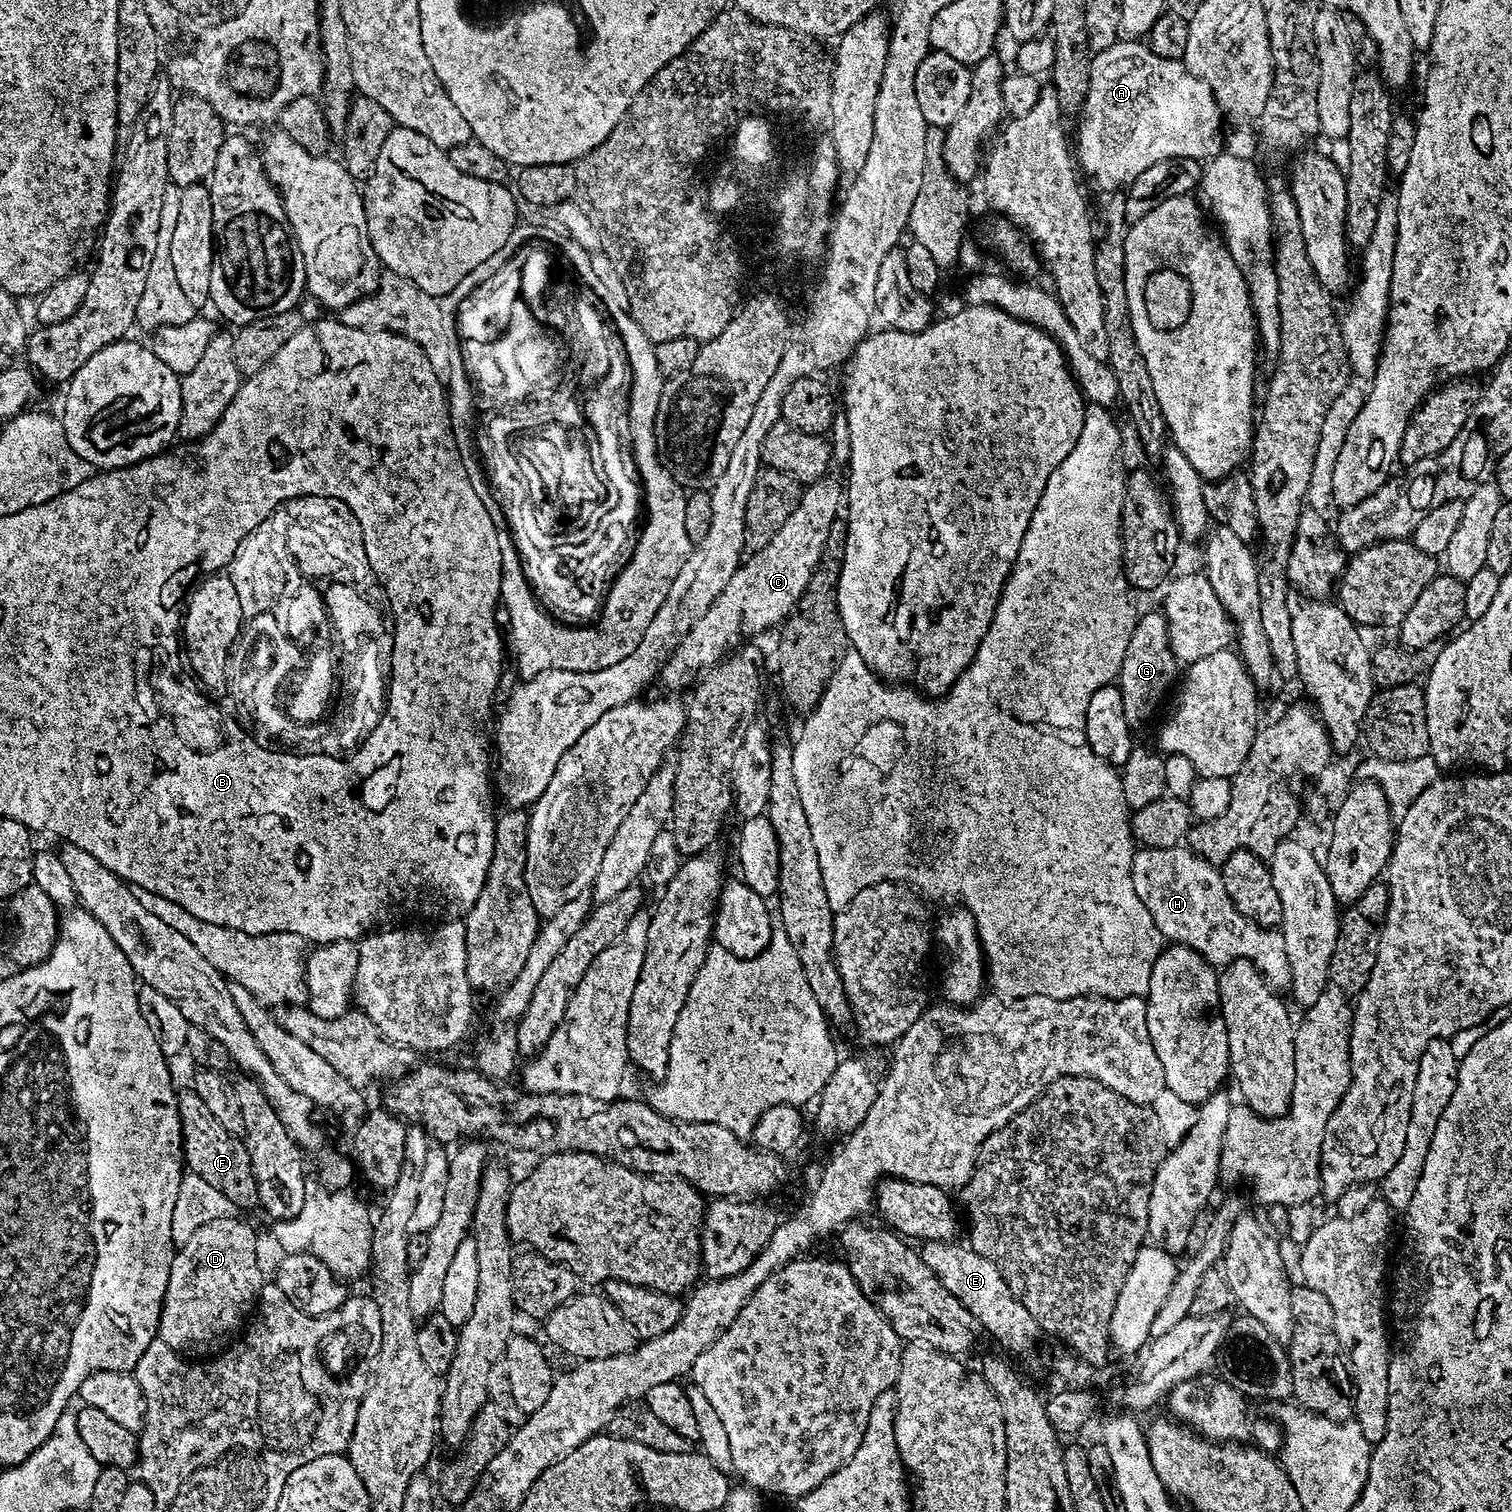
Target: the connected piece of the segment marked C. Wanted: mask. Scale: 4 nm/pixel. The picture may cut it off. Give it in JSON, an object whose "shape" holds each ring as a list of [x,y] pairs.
{"shape":[[[829,474],[823,476],[821,480],[816,480],[807,485],[801,491],[798,506],[794,506],[794,514],[782,522],[782,530],[762,546],[762,550],[751,553],[741,563],[738,570],[734,570],[734,578],[726,582],[726,590],[714,598],[710,610],[694,622],[694,626],[688,632],[681,635],[680,640],[676,643],[676,649],[668,655],[667,662],[660,667],[659,683],[664,683],[669,688],[669,693],[680,694],[685,690],[691,689],[697,683],[698,677],[705,671],[719,664],[725,659],[726,653],[733,647],[732,643],[739,638],[743,632],[764,632],[767,628],[775,629],[783,624],[784,619],[792,612],[792,608],[802,598],[806,590],[806,582],[810,582],[810,574],[818,566],[818,558],[822,558],[822,546],[826,546],[826,534],[830,534],[830,522],[838,519],[839,510],[842,508],[842,484],[834,478],[835,475]]]}

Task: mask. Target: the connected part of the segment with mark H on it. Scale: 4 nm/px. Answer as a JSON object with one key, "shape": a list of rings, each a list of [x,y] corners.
{"shape":[[[1187,846],[1174,848],[1141,847],[1132,853],[1132,881],[1134,894],[1142,898],[1142,906],[1150,910],[1150,918],[1154,918],[1154,926],[1162,933],[1165,941],[1172,944],[1184,944],[1194,950],[1207,964],[1223,966],[1235,960],[1250,960],[1264,979],[1277,990],[1287,989],[1290,985],[1290,964],[1286,962],[1286,942],[1279,927],[1264,928],[1247,920],[1234,906],[1234,902],[1226,894],[1226,886],[1222,886],[1222,878],[1217,865],[1196,855]]]}

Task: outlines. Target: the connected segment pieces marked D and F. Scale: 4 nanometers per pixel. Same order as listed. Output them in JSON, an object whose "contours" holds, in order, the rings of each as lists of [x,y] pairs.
{"contours":[[[[236,1216],[220,1218],[193,1229],[188,1240],[173,1253],[167,1290],[161,1301],[158,1338],[170,1349],[219,1351],[227,1345],[228,1338],[239,1328],[246,1312],[251,1311],[259,1297],[266,1277],[263,1276],[256,1252],[256,1236],[253,1230]]],[[[193,1090],[181,1091],[176,1097],[180,1125],[184,1131],[184,1162],[187,1171],[193,1172],[224,1194],[237,1209],[248,1208],[257,1203],[258,1186],[251,1166],[247,1146],[239,1135],[226,1130],[202,1098]]]]}

